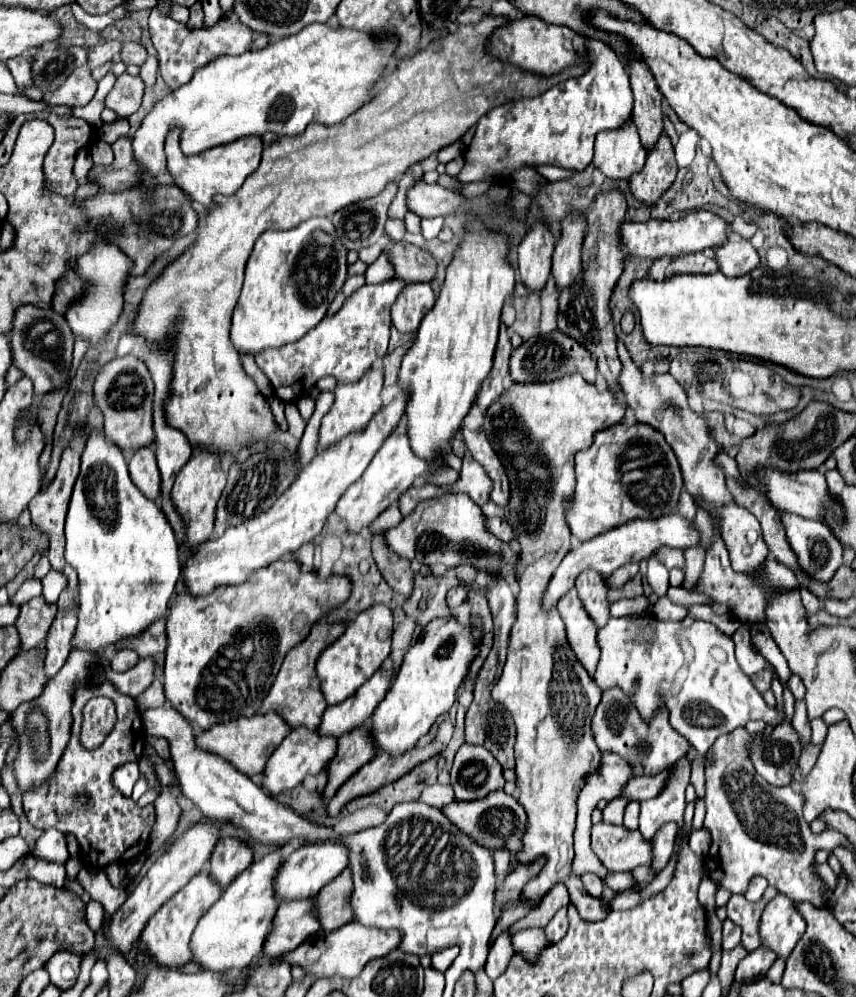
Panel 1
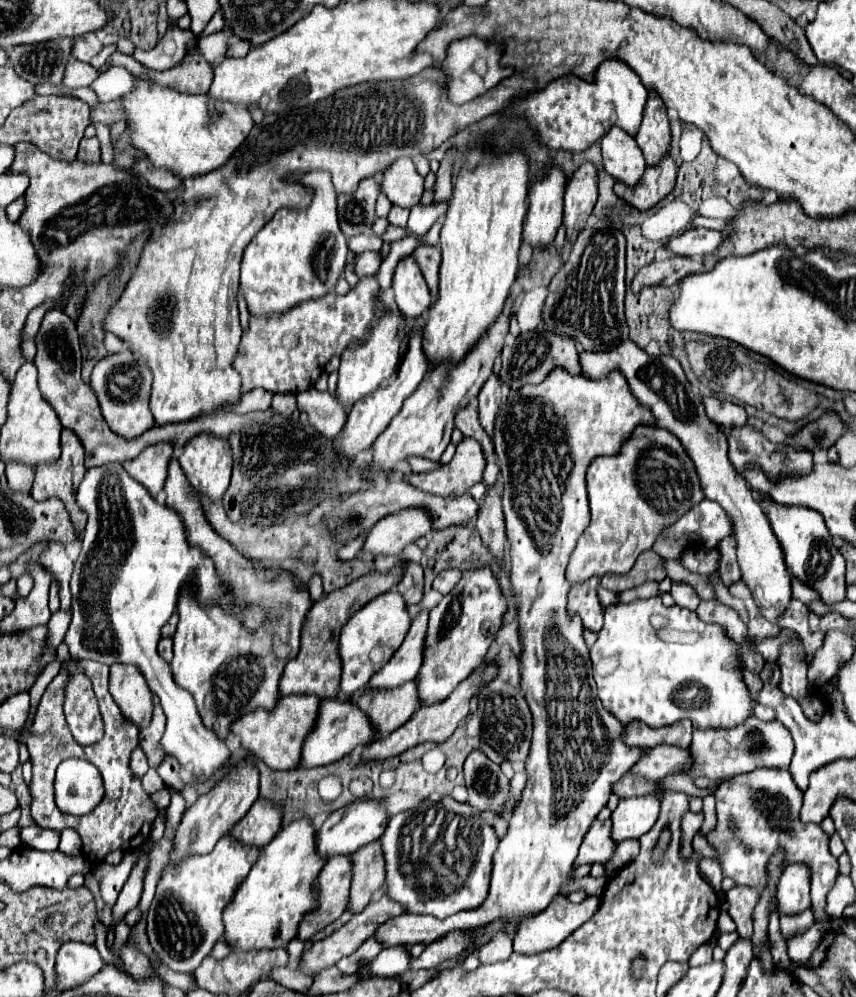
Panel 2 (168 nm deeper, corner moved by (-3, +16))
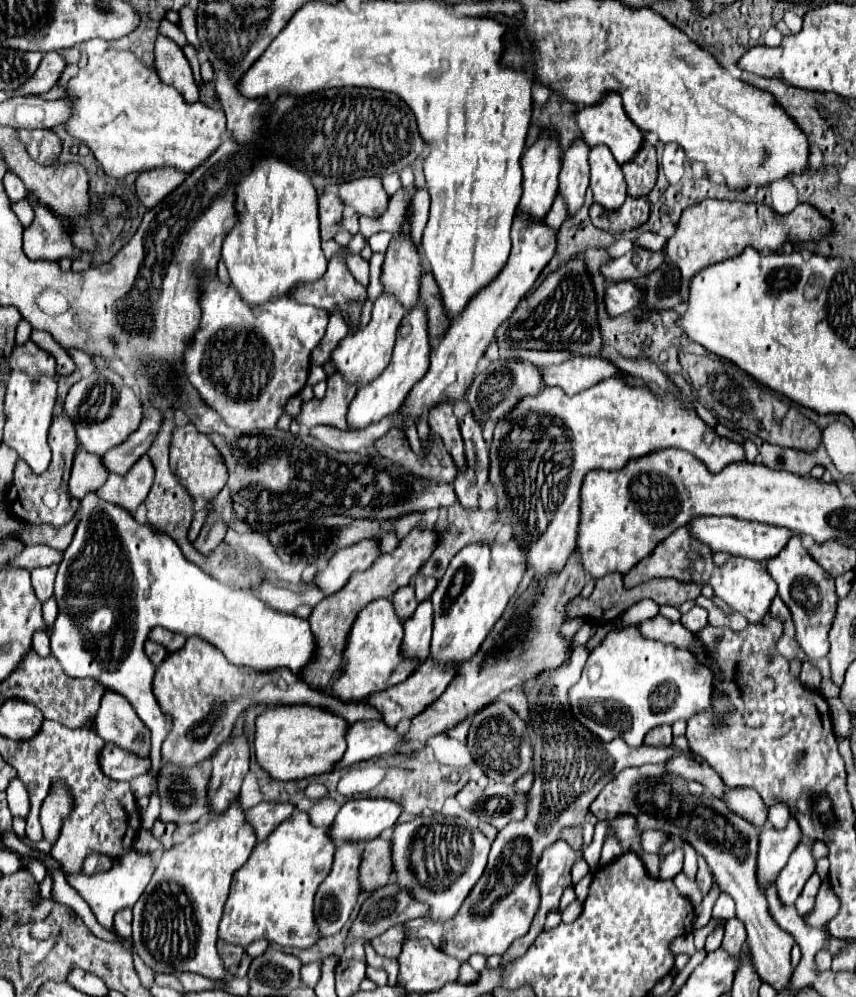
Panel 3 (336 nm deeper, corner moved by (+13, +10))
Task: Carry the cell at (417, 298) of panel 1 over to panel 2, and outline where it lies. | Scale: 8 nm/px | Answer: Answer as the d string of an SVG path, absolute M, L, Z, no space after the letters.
M410 256L396 266L392 290L398 308L406 318L418 318L432 304L428 284L424 284L424 276Z

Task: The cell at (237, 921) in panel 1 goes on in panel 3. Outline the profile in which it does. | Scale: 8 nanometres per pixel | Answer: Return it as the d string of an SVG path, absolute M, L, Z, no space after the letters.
M306 812L284 820L266 840L258 842L230 886L218 936L230 944L248 946L264 938L282 948L310 948L322 934L314 918L314 894L330 874L336 844L328 838L330 826L314 826Z

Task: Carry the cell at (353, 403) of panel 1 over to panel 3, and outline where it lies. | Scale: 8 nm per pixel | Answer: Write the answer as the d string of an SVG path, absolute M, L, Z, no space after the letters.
M384 292L380 298L376 298L370 324L366 328L358 330L356 334L348 334L344 338L344 342L340 342L340 346L332 352L330 358L336 364L336 372L340 372L348 382L358 384L358 386L364 386L364 384L372 382L374 378L378 378L378 374L390 362L394 342L396 342L396 332L398 332L398 326L400 326L404 314L406 314L404 306L400 306L400 302L396 302L396 298L392 298L392 294Z

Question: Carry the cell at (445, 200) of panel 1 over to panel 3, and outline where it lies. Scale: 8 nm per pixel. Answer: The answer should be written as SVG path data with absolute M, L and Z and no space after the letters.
M364 176L338 186L340 200L352 206L358 216L380 216L386 210L388 196L382 188L380 178Z

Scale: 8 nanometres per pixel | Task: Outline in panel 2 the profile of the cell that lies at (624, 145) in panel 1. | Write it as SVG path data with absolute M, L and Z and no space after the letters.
M612 126L602 138L602 164L608 174L628 186L634 186L646 168L646 160L636 138L616 126Z

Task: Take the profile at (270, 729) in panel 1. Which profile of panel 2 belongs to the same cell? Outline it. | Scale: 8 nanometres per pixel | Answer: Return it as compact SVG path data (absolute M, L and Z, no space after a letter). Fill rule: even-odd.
M282 696L272 710L256 708L248 714L244 714L240 720L234 720L230 724L230 734L240 736L242 746L266 762L266 766L274 770L290 770L296 768L300 760L302 740L314 726L316 714L318 714L318 698L316 696ZM294 752L298 752L294 760Z

